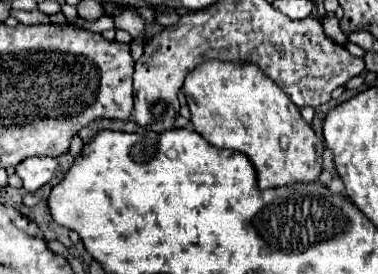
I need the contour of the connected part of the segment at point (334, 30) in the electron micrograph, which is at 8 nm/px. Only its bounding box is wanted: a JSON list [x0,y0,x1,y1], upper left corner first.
[321,16,345,44]

